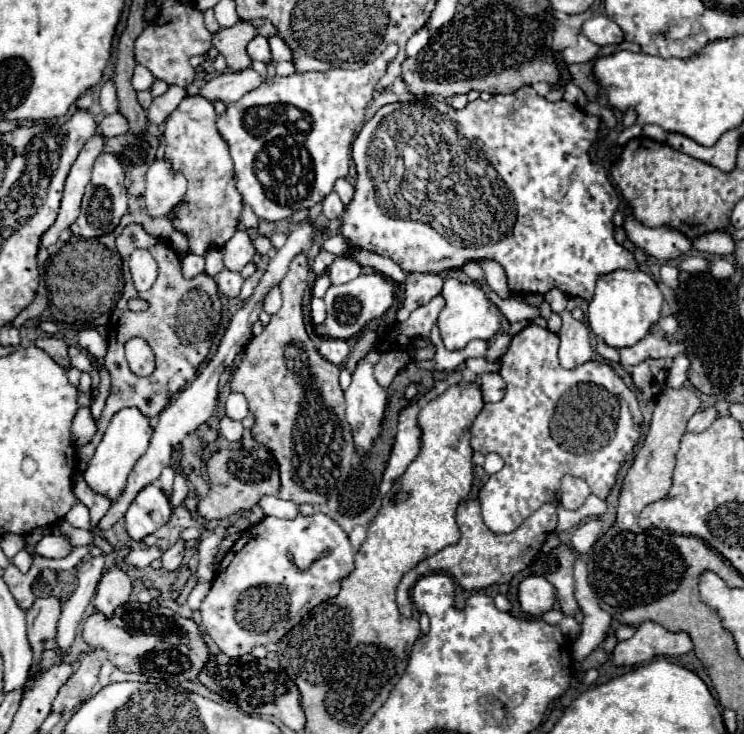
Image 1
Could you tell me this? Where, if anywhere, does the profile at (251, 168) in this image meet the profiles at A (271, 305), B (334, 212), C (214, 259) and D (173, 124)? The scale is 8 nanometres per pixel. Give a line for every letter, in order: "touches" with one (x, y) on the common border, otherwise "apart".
A: apart
B: touches (325, 196)
C: apart
D: touches (231, 160)

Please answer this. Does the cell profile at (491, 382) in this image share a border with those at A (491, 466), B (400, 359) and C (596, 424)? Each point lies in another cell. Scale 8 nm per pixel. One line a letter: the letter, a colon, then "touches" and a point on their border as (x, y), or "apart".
A: apart
B: apart
C: touches (505, 389)

